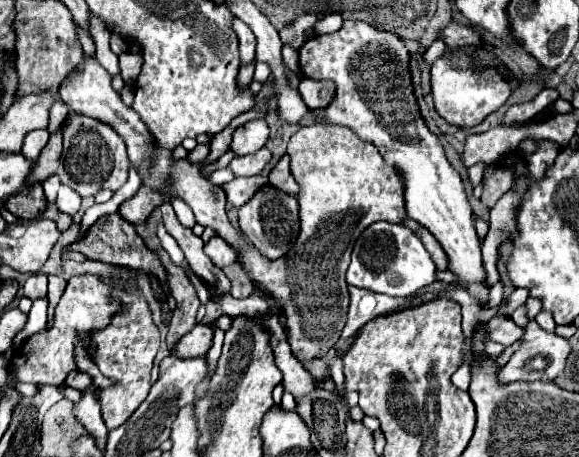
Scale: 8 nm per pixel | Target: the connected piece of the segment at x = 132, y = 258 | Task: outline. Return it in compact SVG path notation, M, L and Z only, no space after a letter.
M111 213L105 217L99 217L97 223L85 233L83 239L79 239L77 243L69 245L67 249L73 251L81 251L85 253L89 259L95 261L103 261L103 263L113 263L113 265L123 265L129 269L143 269L145 273L155 273L163 285L163 293L169 295L169 287L167 287L167 271L163 267L163 263L159 261L159 257L155 253L151 253L151 249L145 247L141 235L135 231L135 227L131 223L127 223L125 219L121 219L119 213Z

